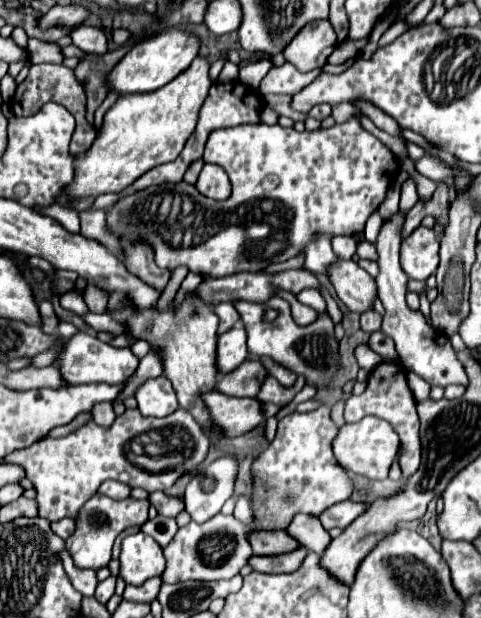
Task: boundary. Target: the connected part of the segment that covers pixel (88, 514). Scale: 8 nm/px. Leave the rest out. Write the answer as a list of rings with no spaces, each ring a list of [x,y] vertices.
[[[94,494],[92,498],[86,500],[86,506],[82,506],[76,514],[76,530],[74,534],[66,540],[66,548],[74,560],[74,564],[80,568],[84,566],[84,556],[90,556],[90,568],[96,572],[104,566],[108,566],[112,558],[112,544],[116,536],[126,530],[128,526],[142,526],[146,522],[146,508],[150,504],[144,500],[134,500],[134,498],[124,498],[124,500],[112,500],[102,494]]]

